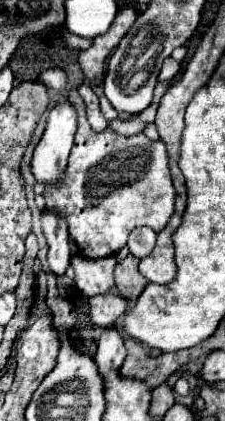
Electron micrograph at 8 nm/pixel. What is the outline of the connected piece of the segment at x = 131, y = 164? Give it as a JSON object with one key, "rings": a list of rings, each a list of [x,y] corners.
{"rings":[[[76,87],[70,89],[68,101],[78,113],[78,129],[66,177],[44,189],[46,207],[68,221],[68,233],[84,257],[110,257],[126,245],[134,227],[146,225],[158,233],[174,213],[176,193],[170,179],[166,145],[162,141],[150,141],[144,133],[122,137],[110,127],[96,133],[86,123],[86,107]]]}

